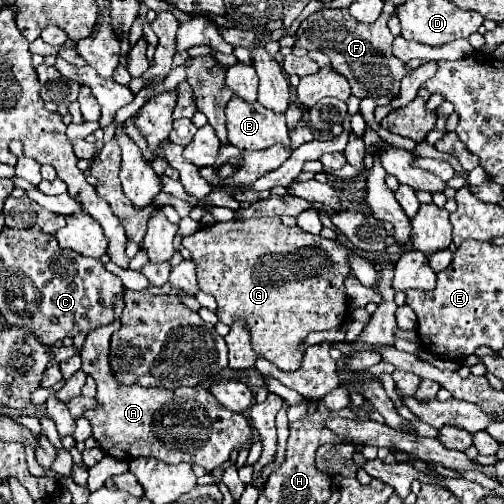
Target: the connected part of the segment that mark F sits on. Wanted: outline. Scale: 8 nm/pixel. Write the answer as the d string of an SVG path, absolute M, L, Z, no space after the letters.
M342 8L320 10L298 26L294 46L324 52L332 68L348 78L354 96L370 96L376 104L386 106L400 90L400 80L410 72L404 62L392 54L392 32L386 26L388 18L388 14L382 14L374 24L360 24Z

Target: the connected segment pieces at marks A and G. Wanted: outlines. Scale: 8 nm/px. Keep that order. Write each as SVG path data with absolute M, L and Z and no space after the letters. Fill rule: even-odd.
M116 298L116 320L114 324L100 326L86 336L82 356L82 370L96 380L96 400L100 408L88 410L84 416L92 426L92 438L98 446L114 458L130 462L132 458L156 458L162 462L188 462L204 466L206 472L222 466L232 450L242 450L252 444L252 426L244 414L236 414L218 404L208 388L142 388L122 386L114 380L108 366L110 336L120 328L120 312L124 300ZM212 426L212 430L210 430Z
M278 216L274 218L250 218L250 220L230 220L230 222L216 222L212 226L204 226L200 228L196 234L192 236L186 236L182 238L182 246L188 248L192 252L192 260L198 268L198 286L202 292L206 294L212 294L218 302L218 318L220 322L232 326L234 322L242 320L246 322L248 330L250 330L250 336L252 336L252 346L256 350L258 356L270 360L272 364L276 364L278 368L282 370L296 370L302 362L302 352L298 350L298 346L302 344L302 340L308 336L308 332L312 330L330 330L330 328L338 328L340 324L344 324L346 320L346 314L348 314L348 296L346 296L346 286L344 286L344 280L350 276L352 268L350 268L350 260L348 256L352 254L352 250L348 246L344 246L340 240L330 240L330 238L324 238L320 234L310 234L310 232L304 232L300 226L284 226L282 220Z

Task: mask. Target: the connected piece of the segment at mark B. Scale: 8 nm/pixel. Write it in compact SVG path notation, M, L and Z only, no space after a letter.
M236 96L226 106L226 128L230 144L244 150L290 144L288 126L282 114L274 114L258 102L248 104Z

